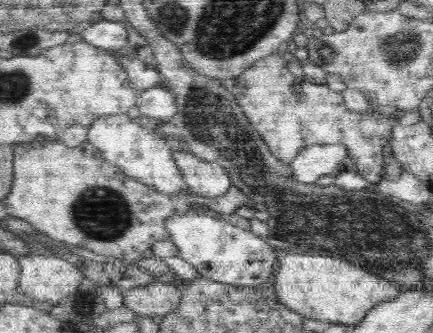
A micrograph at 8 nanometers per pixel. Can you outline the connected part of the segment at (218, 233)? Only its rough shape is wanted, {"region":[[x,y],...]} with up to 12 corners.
{"region":[[188,211],[169,239],[198,278],[270,281],[281,253],[252,230]]}

